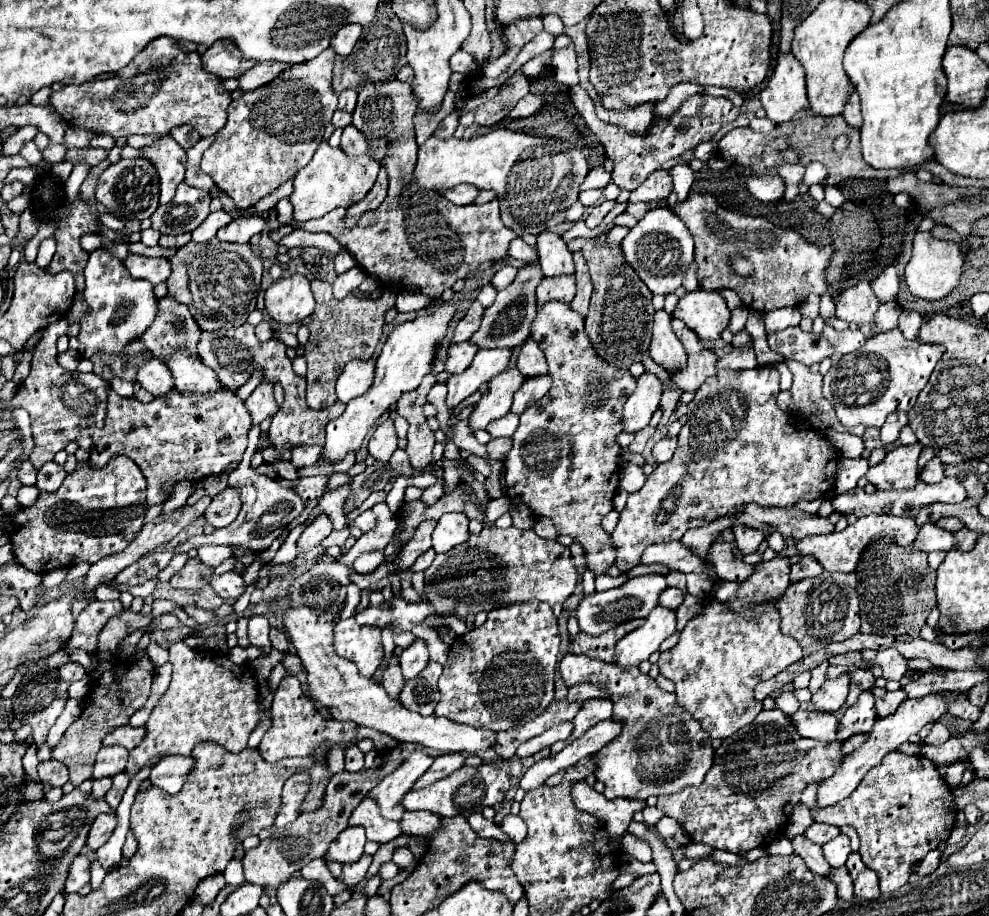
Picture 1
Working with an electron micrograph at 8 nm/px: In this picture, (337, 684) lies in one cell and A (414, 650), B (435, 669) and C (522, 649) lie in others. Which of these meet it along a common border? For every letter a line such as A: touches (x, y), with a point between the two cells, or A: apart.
A: apart
B: touches (413, 711)
C: touches (464, 723)

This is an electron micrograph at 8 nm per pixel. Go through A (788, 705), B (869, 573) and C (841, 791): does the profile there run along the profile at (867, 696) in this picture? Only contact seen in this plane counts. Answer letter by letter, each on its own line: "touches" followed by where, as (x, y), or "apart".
A: apart
B: apart
C: touches (873, 724)

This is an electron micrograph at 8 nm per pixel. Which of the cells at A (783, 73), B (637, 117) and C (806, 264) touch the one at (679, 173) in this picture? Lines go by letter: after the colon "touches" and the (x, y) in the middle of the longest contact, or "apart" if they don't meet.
A: apart
B: apart
C: touches (685, 199)

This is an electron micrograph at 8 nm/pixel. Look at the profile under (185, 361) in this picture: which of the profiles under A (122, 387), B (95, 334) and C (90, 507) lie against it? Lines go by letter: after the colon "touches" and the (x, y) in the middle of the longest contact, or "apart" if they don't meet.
A: apart
B: apart
C: apart

